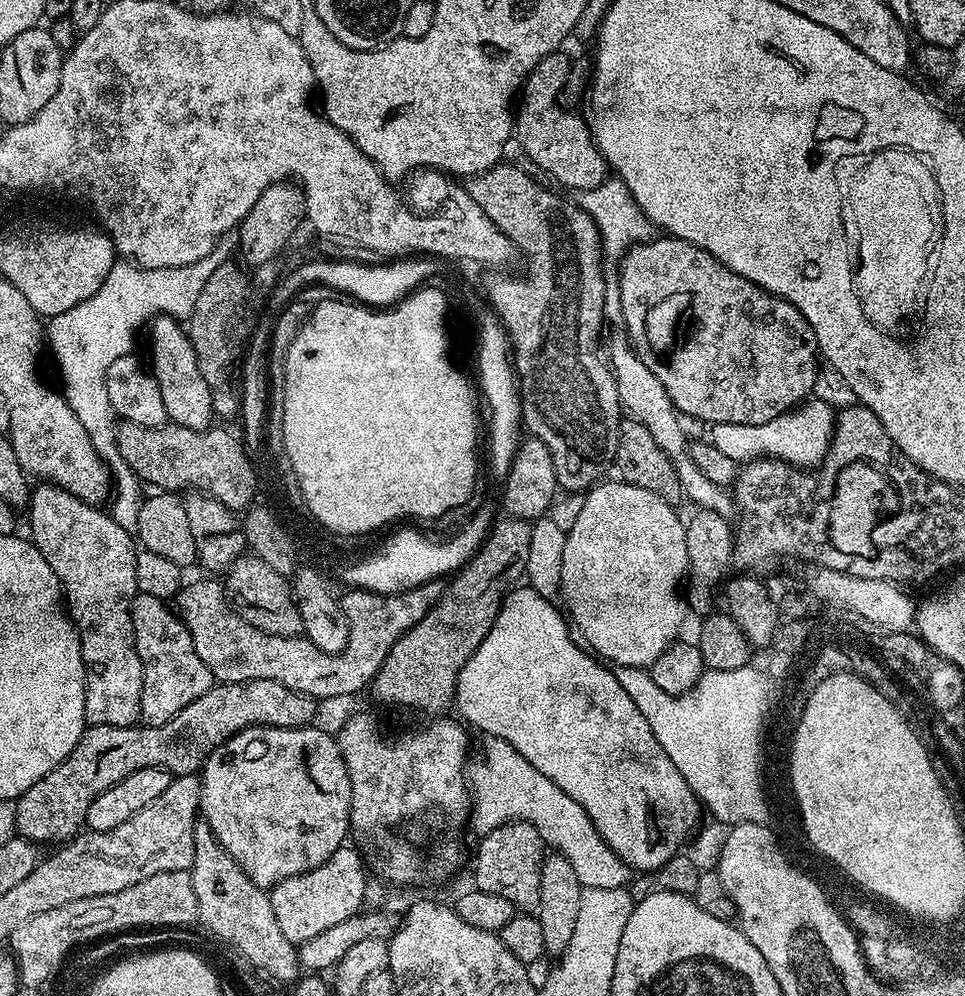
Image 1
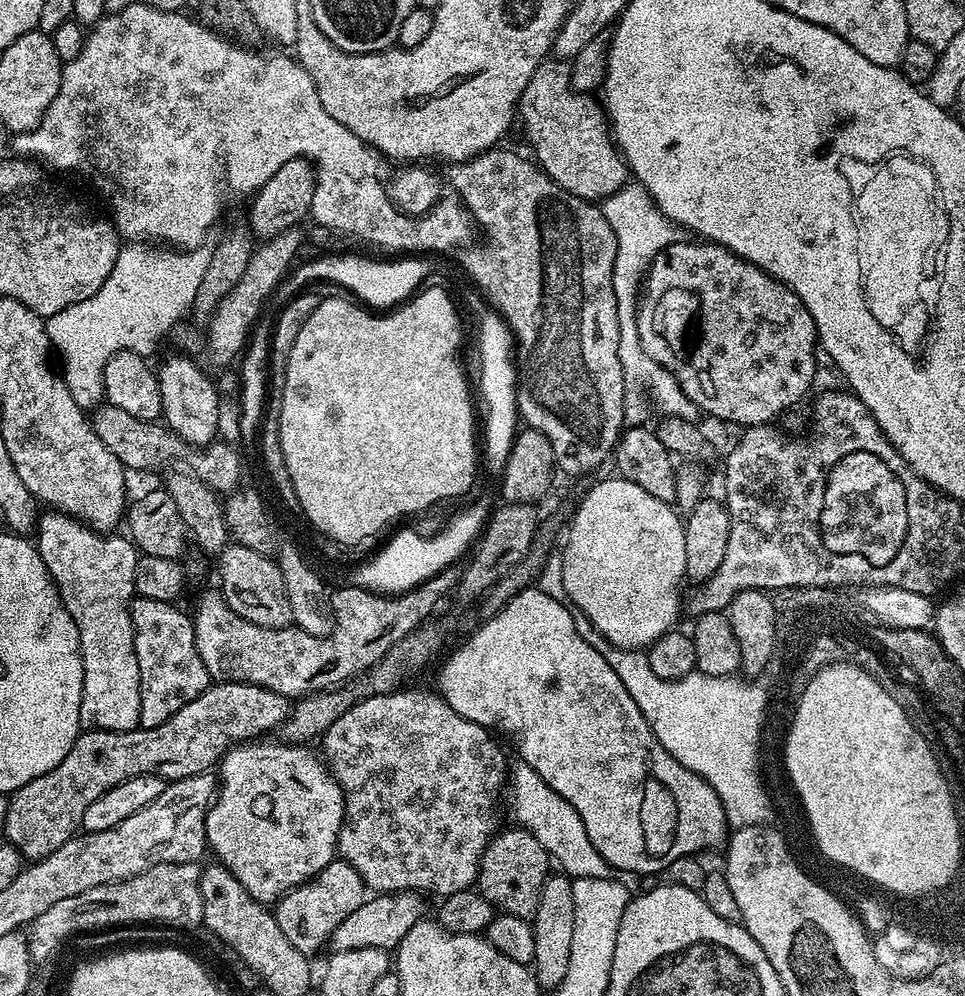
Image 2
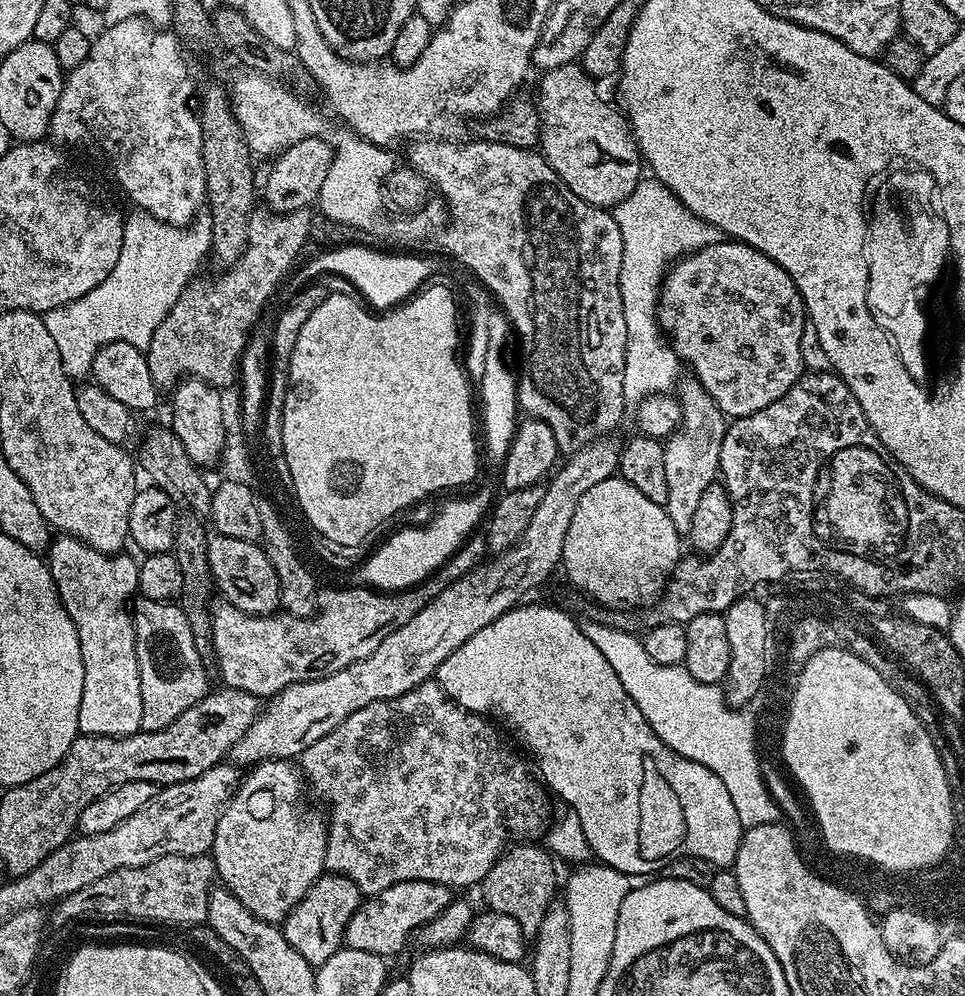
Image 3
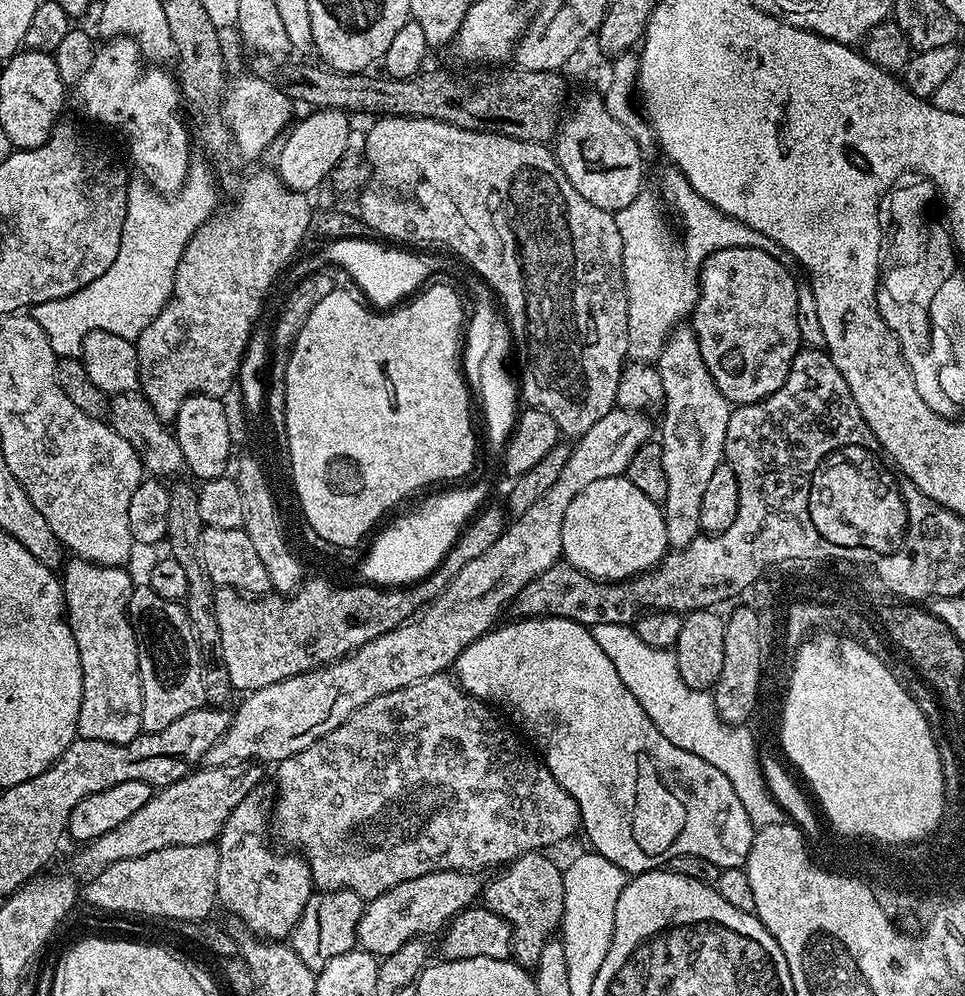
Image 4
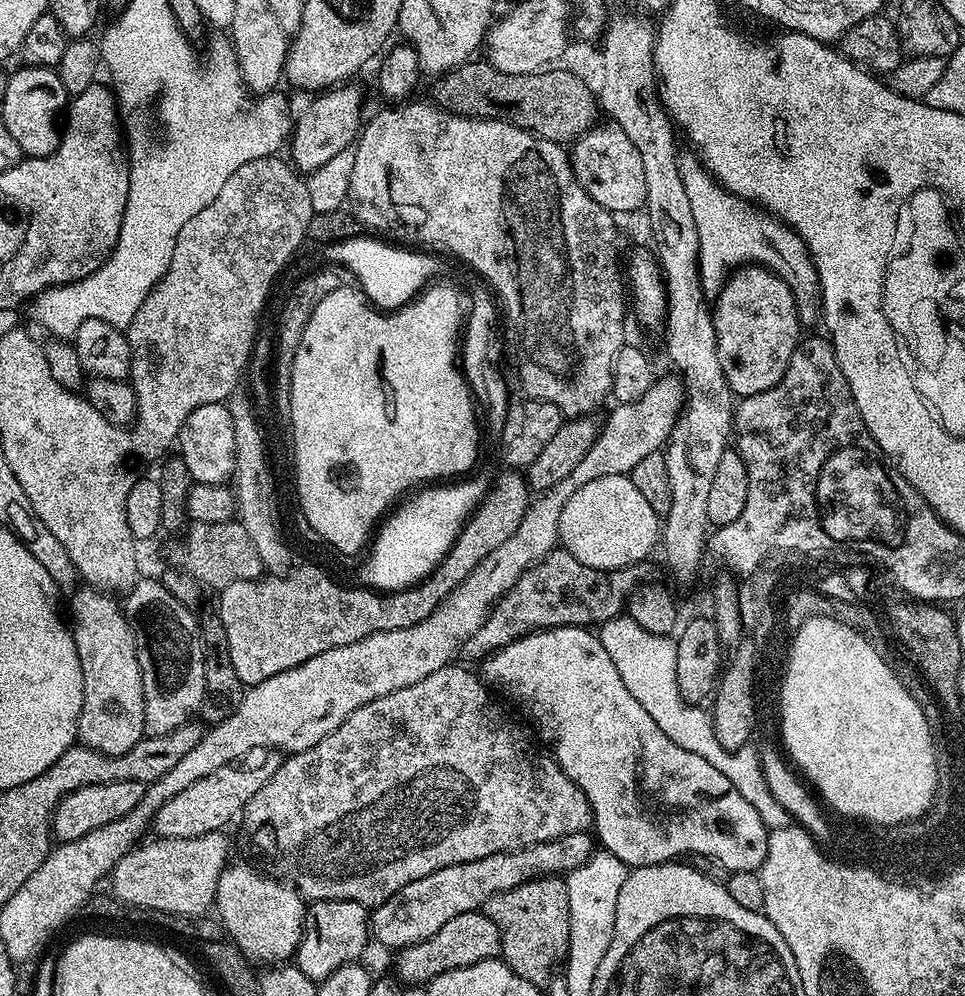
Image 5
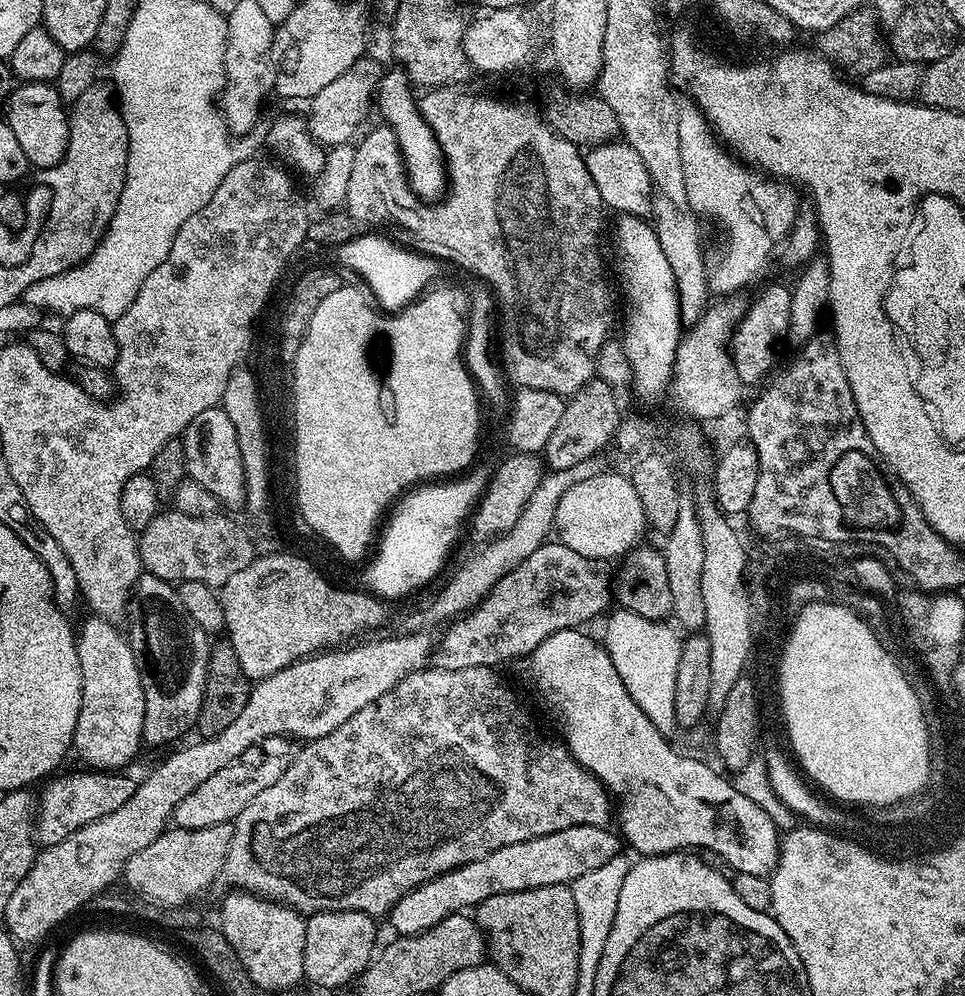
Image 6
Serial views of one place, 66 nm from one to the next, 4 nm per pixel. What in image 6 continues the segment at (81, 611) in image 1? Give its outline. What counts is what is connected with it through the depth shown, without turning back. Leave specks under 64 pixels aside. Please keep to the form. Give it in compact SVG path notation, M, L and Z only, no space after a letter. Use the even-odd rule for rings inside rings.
M95 614L89 615L89 620L85 622L81 628L76 632L76 649L78 650L78 666L82 670L82 702L78 710L78 722L74 726L74 734L72 735L72 748L77 752L82 759L85 760L87 767L92 770L99 770L102 772L114 772L117 770L127 769L127 764L139 754L140 748L142 749L142 741L144 735L142 734L142 718L146 714L146 698L142 694L142 678L138 670L138 662L132 653L132 645L125 633L120 632L115 623L110 620L103 620L101 616Z

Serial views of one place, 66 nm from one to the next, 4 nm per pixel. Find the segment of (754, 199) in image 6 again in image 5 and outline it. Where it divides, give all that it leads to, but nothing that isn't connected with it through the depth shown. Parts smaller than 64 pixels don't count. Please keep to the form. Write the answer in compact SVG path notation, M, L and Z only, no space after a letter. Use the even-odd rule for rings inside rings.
M684 154L680 156L680 177L682 178L682 186L686 186L686 198L690 198L694 226L698 226L698 258L700 259L700 281L704 287L704 295L709 298L719 296L730 273L741 266L763 266L774 275L782 277L786 286L790 286L796 299L796 308L800 312L801 325L808 326L815 320L817 323L822 316L820 279L816 273L812 255L808 252L808 247L802 242L800 236L777 217L765 212L763 207L727 192L721 184L712 179L708 169L700 163L695 155L686 156Z

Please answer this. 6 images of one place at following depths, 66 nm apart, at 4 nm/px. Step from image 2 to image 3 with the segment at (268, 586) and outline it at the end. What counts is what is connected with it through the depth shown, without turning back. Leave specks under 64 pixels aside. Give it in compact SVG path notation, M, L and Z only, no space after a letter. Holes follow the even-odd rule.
M216 534L208 542L208 561L215 587L223 599L251 616L266 616L280 608L278 574L259 543Z

